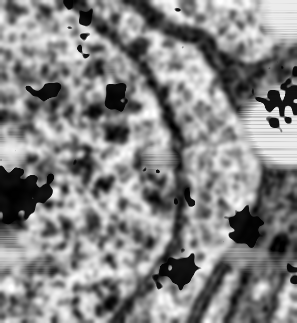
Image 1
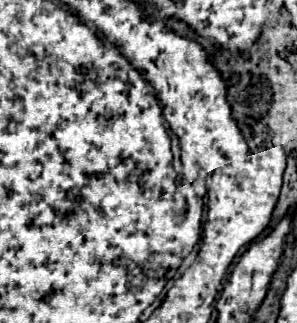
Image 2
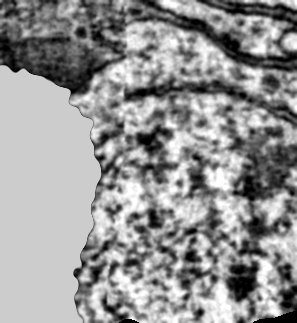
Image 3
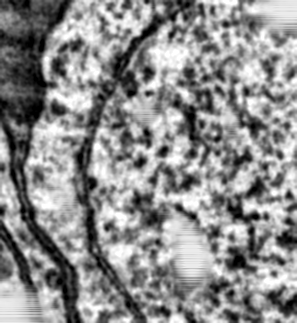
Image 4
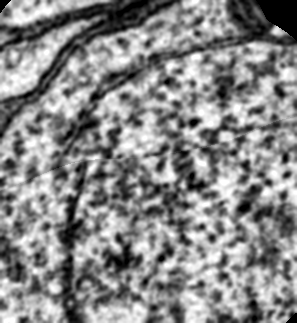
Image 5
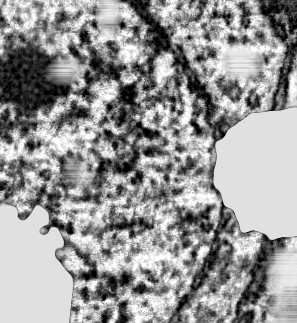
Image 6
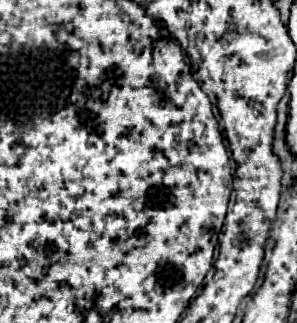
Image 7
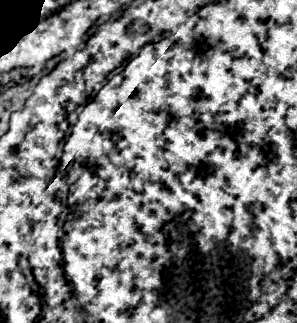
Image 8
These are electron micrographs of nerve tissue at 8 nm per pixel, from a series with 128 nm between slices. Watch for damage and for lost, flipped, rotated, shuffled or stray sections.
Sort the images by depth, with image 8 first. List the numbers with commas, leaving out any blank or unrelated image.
8, 7, 6, 5, 4, 3, 2, 1

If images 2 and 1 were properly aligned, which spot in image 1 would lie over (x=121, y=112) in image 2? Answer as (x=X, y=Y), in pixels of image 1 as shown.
(x=136, y=104)

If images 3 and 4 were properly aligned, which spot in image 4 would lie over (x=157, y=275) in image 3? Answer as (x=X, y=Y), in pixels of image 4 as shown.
(x=277, y=151)

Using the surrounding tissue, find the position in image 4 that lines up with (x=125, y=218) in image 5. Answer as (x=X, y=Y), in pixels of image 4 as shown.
(x=162, y=94)

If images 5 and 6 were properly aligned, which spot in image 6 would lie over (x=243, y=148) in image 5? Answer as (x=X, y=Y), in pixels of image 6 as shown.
(x=100, y=227)

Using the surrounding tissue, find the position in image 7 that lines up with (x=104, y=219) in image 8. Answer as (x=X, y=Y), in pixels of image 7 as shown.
(x=153, y=78)

